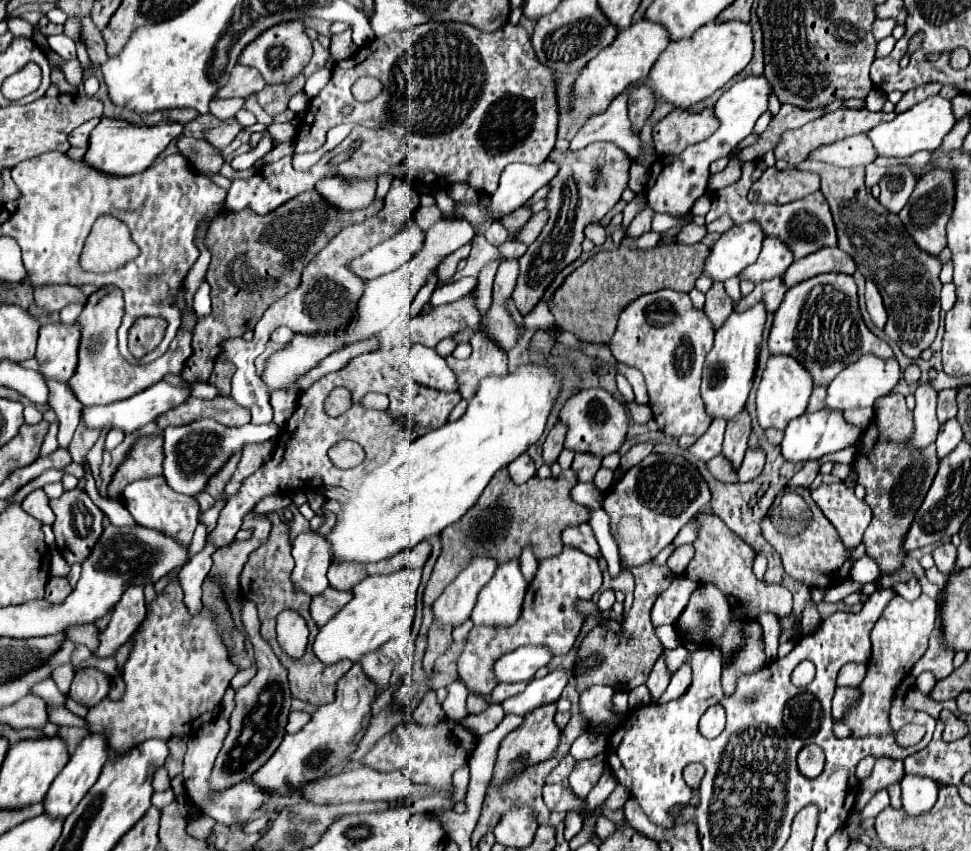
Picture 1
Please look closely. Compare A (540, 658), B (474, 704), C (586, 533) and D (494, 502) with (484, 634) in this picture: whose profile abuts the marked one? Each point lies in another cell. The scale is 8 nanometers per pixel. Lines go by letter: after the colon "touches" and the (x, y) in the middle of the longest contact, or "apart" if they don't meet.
A: touches (514, 650)
B: touches (481, 695)
C: touches (581, 550)
D: touches (552, 556)

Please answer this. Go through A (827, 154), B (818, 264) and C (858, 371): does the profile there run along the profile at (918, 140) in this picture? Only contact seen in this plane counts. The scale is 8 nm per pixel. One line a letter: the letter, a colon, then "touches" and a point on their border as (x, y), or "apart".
A: touches (872, 145)
B: apart
C: apart

